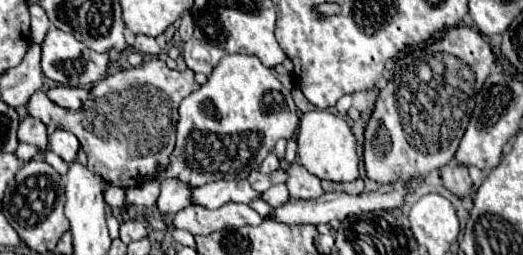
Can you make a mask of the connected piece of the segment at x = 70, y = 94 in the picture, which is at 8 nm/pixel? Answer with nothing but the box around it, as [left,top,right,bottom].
[45,87,89,109]

